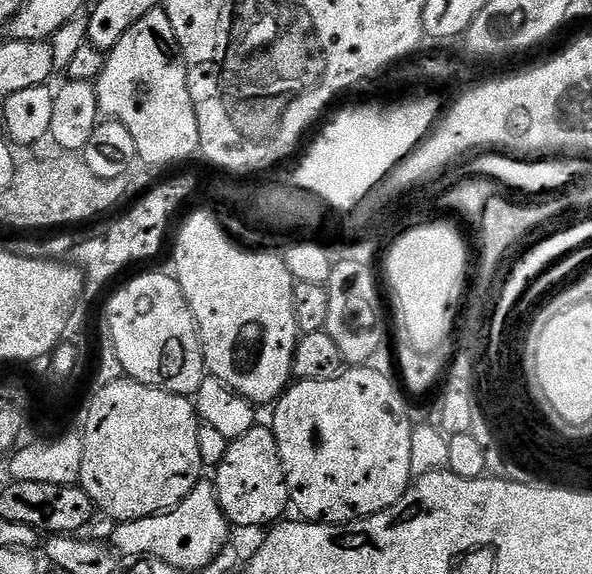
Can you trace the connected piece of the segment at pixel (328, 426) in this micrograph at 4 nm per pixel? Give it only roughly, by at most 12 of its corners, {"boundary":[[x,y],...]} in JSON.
{"boundary":[[363,364],[273,407],[288,502],[345,524],[400,501],[412,427]]}

